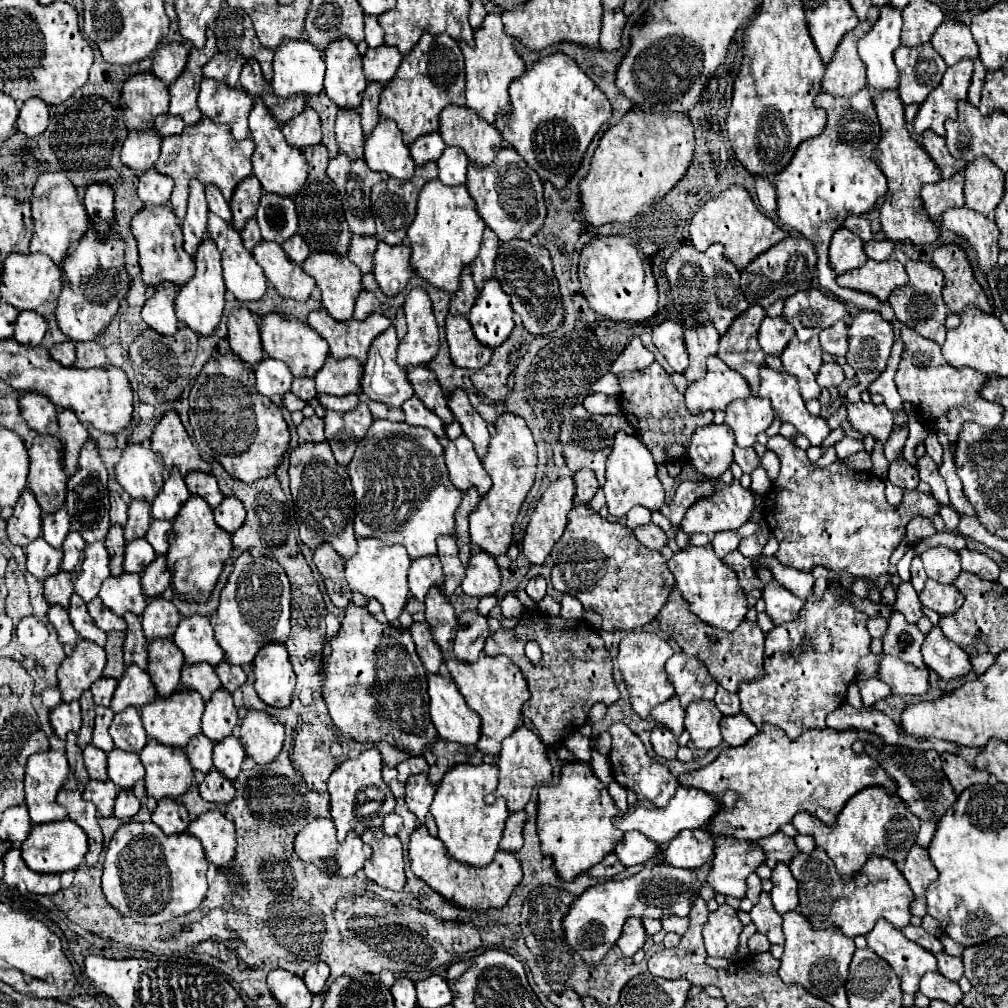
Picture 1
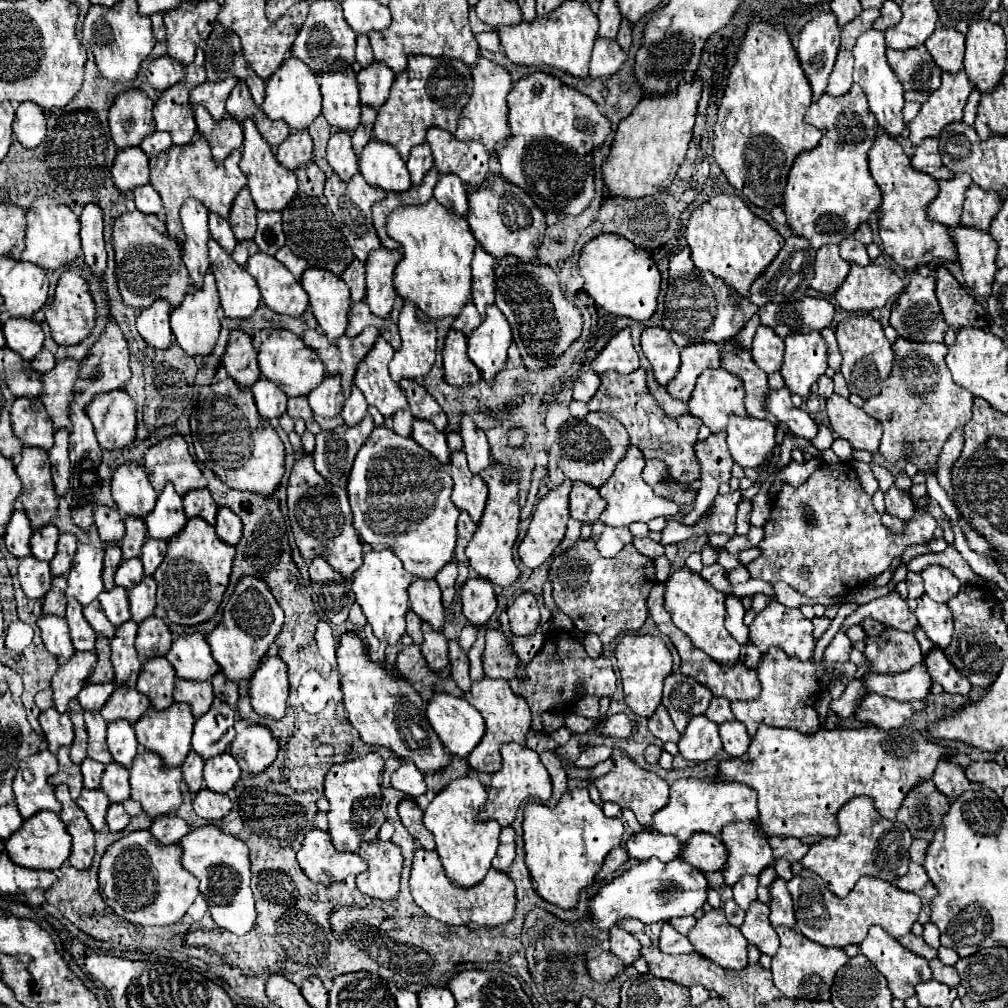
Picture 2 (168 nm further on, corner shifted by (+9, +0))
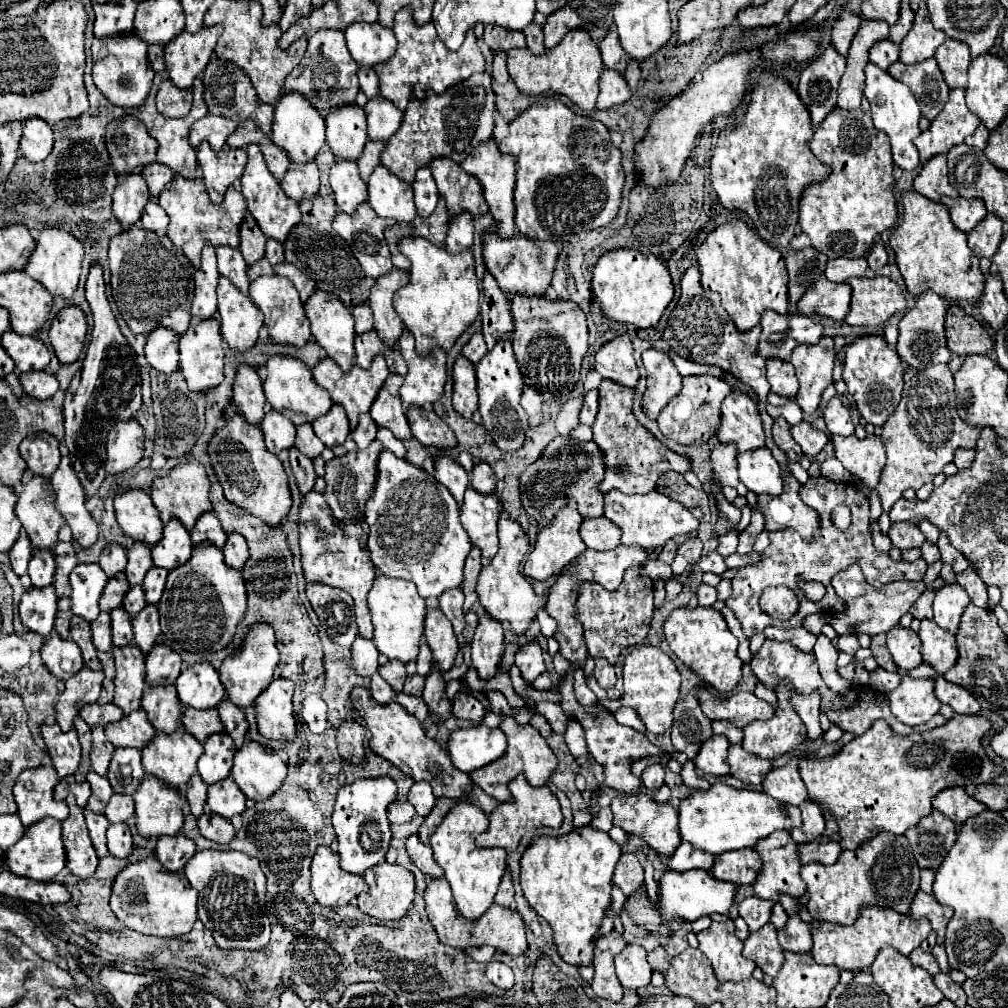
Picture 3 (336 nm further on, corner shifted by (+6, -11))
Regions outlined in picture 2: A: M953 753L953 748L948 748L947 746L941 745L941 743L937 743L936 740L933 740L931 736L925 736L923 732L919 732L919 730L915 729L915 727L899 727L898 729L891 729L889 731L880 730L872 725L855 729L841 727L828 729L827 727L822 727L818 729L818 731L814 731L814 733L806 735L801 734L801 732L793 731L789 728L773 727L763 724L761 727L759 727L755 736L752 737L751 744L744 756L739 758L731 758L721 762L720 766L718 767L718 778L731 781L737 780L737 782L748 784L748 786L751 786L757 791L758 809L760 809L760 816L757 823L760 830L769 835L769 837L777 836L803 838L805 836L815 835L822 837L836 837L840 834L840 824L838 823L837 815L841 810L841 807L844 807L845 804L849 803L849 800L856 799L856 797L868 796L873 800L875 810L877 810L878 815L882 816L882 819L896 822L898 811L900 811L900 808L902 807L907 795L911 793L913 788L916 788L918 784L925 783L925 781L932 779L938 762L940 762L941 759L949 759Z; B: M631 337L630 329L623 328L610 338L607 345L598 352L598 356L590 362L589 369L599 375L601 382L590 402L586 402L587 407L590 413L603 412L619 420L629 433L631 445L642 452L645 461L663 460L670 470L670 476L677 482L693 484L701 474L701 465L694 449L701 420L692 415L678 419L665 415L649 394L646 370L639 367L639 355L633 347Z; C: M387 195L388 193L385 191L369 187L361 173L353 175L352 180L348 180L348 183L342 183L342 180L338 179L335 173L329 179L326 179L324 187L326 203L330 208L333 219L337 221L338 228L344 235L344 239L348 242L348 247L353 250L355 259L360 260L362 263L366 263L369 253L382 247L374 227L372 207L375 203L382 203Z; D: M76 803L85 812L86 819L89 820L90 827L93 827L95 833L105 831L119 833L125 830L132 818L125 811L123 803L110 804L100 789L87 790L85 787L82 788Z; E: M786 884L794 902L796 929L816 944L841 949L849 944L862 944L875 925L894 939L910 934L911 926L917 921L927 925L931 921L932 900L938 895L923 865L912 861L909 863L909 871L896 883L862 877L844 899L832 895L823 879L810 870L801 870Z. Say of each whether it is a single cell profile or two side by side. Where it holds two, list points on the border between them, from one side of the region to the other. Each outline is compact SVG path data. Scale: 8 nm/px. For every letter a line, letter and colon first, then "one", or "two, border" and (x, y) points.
A: one
B: two, border (639, 368), (629, 373), (620, 373), (613, 369), (608, 369), (598, 374)
C: one
D: two, border (110, 804), (106, 809), (105, 815), (105, 826), (108, 830)
E: two, border (893, 885), (916, 894), (920, 898), (921, 907), (917, 916), (918, 920)

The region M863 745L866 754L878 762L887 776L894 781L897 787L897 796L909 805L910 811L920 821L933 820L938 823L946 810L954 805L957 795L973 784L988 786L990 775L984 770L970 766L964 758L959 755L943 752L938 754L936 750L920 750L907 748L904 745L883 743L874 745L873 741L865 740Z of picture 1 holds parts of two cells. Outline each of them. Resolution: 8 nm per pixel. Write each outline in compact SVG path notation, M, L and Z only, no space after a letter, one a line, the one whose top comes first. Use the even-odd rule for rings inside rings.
M870 740L863 741L863 745L866 754L878 762L887 776L894 781L897 787L897 796L900 796L900 799L909 805L910 811L920 821L933 820L938 823L942 815L945 815L946 810L954 805L957 794L944 774L941 755L936 750L913 750L904 745L891 743L874 745Z
M943 752L941 760L944 774L946 774L946 778L948 778L950 785L952 785L957 795L960 795L962 791L966 791L966 788L973 784L979 783L988 786L987 783L990 780L991 774L975 766L970 766L959 755Z

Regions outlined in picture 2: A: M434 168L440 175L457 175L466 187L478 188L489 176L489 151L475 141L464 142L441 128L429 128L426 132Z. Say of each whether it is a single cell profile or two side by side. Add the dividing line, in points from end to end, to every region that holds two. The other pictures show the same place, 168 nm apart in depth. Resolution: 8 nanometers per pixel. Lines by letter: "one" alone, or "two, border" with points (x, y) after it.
A: one

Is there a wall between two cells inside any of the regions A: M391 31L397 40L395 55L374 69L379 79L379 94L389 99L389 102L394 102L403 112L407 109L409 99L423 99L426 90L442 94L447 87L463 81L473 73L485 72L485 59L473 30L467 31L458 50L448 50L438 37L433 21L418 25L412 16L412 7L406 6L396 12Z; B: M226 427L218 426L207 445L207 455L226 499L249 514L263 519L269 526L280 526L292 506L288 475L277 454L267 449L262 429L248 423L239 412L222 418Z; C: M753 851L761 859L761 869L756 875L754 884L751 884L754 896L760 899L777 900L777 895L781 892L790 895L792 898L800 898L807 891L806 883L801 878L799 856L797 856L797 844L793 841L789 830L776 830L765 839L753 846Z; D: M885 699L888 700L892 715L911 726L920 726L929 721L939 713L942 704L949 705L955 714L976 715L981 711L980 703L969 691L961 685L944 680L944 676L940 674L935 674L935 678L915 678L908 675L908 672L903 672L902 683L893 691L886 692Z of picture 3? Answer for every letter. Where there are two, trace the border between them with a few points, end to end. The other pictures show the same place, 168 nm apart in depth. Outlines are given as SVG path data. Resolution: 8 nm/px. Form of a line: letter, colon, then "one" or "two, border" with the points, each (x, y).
A: one
B: one
C: one
D: two, border (934, 678), (933, 692), (943, 703)

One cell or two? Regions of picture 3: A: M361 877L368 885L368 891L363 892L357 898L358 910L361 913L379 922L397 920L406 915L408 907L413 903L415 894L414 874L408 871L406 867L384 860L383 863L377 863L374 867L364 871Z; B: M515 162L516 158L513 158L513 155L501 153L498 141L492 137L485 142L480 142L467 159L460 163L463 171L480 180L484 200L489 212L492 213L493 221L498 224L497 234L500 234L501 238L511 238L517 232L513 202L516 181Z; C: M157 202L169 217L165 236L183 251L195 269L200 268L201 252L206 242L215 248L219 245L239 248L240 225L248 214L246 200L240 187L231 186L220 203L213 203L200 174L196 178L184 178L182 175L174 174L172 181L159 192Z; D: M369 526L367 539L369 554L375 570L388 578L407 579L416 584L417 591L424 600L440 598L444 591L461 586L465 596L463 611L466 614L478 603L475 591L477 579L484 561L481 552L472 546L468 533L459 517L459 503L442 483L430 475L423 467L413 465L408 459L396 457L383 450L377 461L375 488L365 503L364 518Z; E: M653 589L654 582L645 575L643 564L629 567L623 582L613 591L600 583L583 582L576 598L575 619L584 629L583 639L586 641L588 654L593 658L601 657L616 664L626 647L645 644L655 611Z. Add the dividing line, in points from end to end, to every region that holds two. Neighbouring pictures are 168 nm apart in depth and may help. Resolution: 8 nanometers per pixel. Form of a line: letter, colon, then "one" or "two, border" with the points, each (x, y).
A: one
B: one
C: one
D: two, border (472, 546), (463, 562), (461, 585)
E: one

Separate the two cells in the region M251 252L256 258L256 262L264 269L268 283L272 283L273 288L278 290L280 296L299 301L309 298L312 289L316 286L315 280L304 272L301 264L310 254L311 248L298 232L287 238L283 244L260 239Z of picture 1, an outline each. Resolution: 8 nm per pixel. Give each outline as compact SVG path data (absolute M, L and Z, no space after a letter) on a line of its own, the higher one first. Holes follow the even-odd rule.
M298 232L287 238L281 246L286 251L286 255L289 256L289 260L298 263L298 265L301 265L311 252L305 238Z
M260 239L251 252L280 296L299 301L309 298L316 286L314 278L304 272L302 265L289 260L281 244Z

